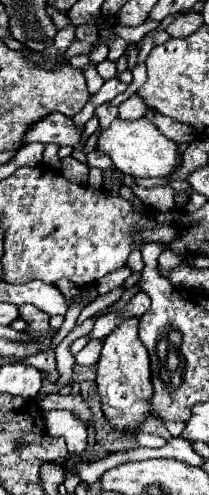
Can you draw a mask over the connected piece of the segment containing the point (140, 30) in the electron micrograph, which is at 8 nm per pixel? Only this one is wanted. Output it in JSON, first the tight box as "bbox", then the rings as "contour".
{"bbox":[113,20,159,44],"contour":[[[146,20],[137,27],[126,27],[117,24],[113,29],[116,35],[124,39],[128,44],[138,44],[147,33],[155,30],[158,25],[159,23],[156,21]]]}

